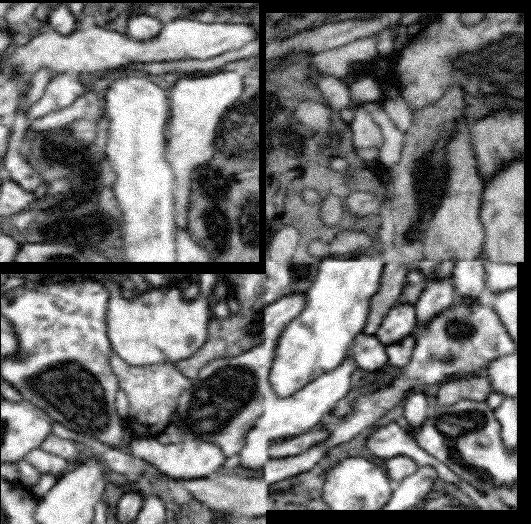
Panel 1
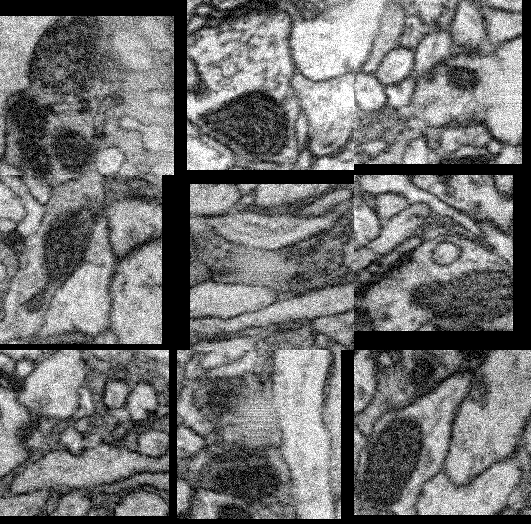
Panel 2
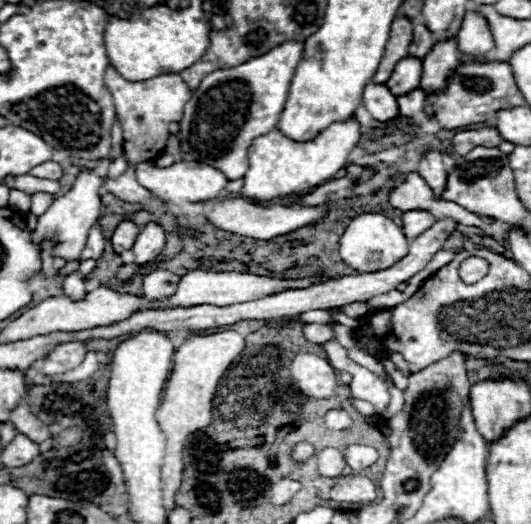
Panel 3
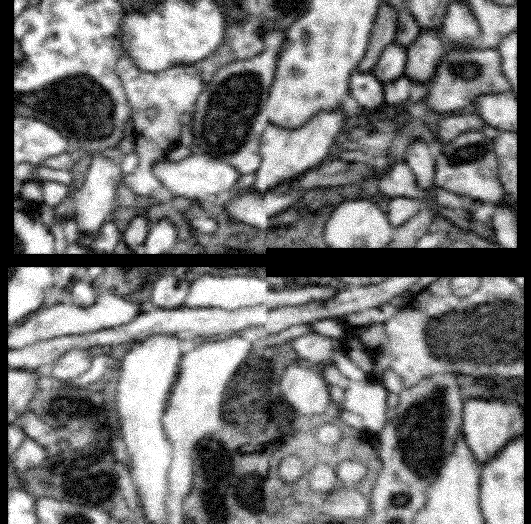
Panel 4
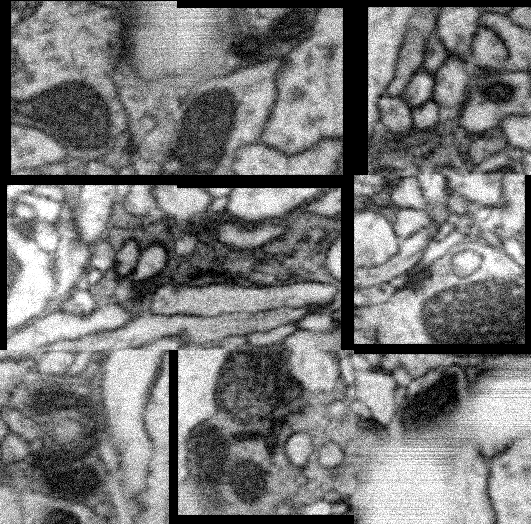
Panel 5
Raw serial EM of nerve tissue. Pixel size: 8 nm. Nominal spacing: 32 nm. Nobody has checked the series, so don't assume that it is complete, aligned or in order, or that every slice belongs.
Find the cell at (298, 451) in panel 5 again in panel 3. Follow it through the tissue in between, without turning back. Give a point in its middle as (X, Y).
(302, 451)

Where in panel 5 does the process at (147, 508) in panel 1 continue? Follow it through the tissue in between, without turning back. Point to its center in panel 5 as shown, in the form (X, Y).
(152, 262)

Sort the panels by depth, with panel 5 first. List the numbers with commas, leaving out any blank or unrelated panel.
5, 4, 3, 2, 1

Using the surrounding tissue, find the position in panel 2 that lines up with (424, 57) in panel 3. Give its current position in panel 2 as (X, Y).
(415, 50)

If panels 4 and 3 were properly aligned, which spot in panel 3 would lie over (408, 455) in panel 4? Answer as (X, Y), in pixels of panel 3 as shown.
(416, 441)

